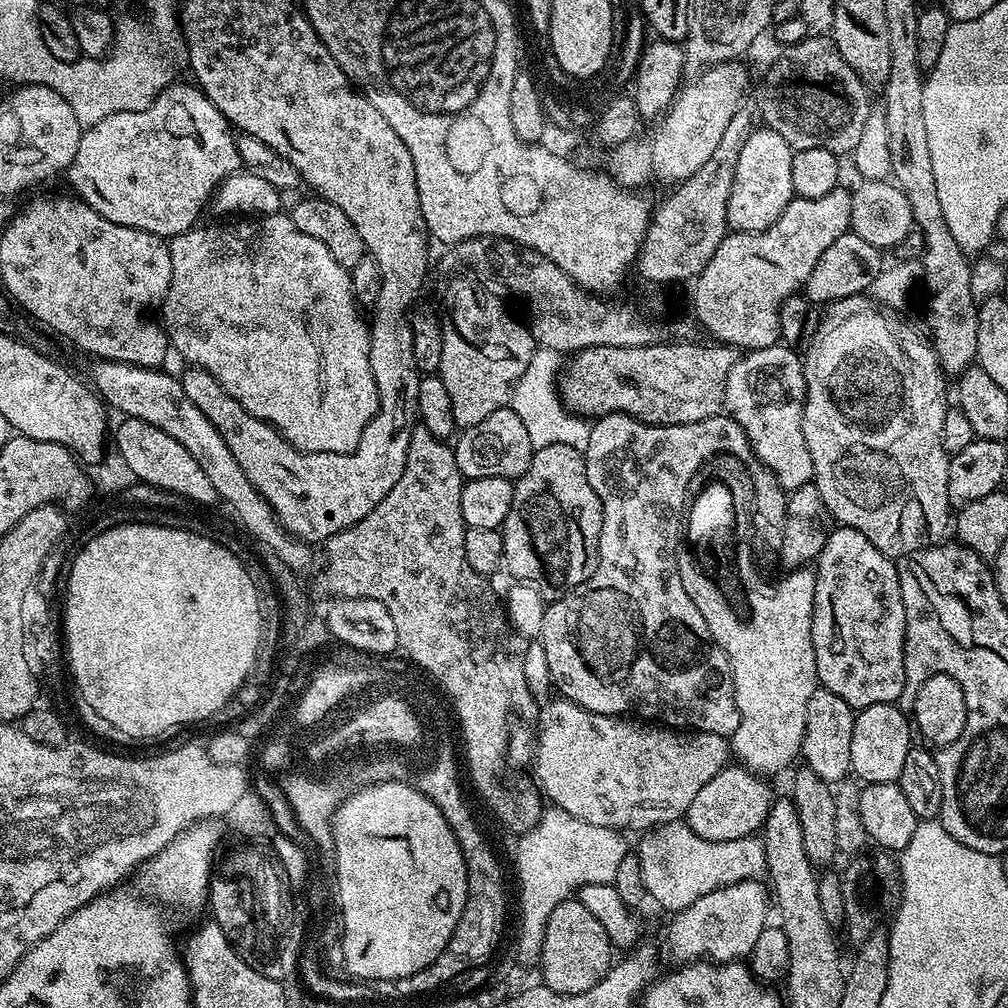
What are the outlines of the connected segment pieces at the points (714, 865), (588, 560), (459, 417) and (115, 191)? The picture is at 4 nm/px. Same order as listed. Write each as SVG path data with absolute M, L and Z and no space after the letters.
M685 822L662 824L641 836L638 855L642 882L646 882L646 890L661 909L676 910L715 888L763 877L768 867L764 845L756 838L704 841Z
M552 445L542 446L535 449L532 453L532 461L526 470L526 474L515 481L514 484L514 502L510 502L510 514L506 514L504 519L504 563L503 567L508 568L508 572L517 581L530 585L538 590L538 594L546 602L560 600L570 590L574 590L582 582L586 582L586 578L590 578L590 574L594 574L596 563L600 557L600 531L602 530L602 502L598 498L598 494L594 494L594 486L590 486L590 482L586 478L586 466L584 465L583 451L575 449L570 445Z
M456 334L448 336L448 340L443 340L443 342L446 343L446 350L442 350L437 375L440 375L442 382L446 385L446 390L450 393L456 425L463 430L477 425L488 414L492 414L494 410L503 408L509 403L514 385L521 377L518 374L520 366L516 366L512 374L508 372L510 368L506 362L498 364L498 362L486 360L480 352L464 344Z
M172 82L143 110L115 112L81 131L78 154L74 154L74 162L66 171L73 188L69 189L110 222L171 238L193 227L219 185L241 171L240 145L232 135L234 129L228 119L195 83Z

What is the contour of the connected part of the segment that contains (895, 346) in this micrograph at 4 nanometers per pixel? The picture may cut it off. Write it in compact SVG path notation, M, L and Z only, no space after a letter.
M861 294L859 296L851 296L850 298L842 298L841 300L835 300L834 303L827 305L823 309L820 325L818 330L814 334L811 344L807 348L803 349L802 359L804 361L804 377L806 378L806 398L804 399L804 417L802 418L802 434L806 438L806 450L810 450L810 462L812 463L812 475L814 482L818 486L818 490L822 494L822 502L826 502L826 506L830 510L833 521L837 525L853 528L858 530L862 534L866 534L866 538L870 538L870 542L874 542L874 546L878 546L878 550L882 550L882 554L893 558L903 558L910 552L916 551L917 548L925 546L931 546L941 543L945 539L944 531L949 531L950 528L950 505L948 502L948 462L950 459L950 453L942 446L942 422L946 419L950 407L950 388L946 383L946 377L944 371L940 368L940 358L936 354L935 348L932 347L929 337L925 335L923 331L920 332L912 324L907 324L903 320L901 313L895 308L887 308L884 304L879 304L877 300L873 300L871 295Z

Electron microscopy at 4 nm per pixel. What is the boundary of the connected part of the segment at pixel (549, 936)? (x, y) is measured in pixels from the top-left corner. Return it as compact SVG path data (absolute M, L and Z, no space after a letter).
M579 898L562 901L549 916L545 926L545 940L542 942L538 969L542 983L558 994L582 994L590 986L598 986L614 963L614 945L606 934L602 922L582 906Z

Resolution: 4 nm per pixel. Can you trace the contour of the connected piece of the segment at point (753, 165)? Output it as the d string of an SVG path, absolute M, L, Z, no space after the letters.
M767 126L757 127L746 138L734 174L734 186L728 202L728 226L737 232L765 232L794 198L790 182L790 162L793 148L786 138Z

